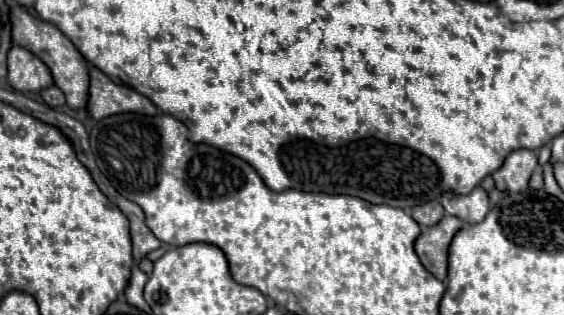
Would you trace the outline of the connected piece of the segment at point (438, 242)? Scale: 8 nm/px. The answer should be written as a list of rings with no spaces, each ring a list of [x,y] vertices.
[[[446,214],[440,224],[424,228],[416,240],[414,248],[422,266],[442,282],[448,276],[448,246],[462,226],[462,220],[456,220],[456,216]]]

